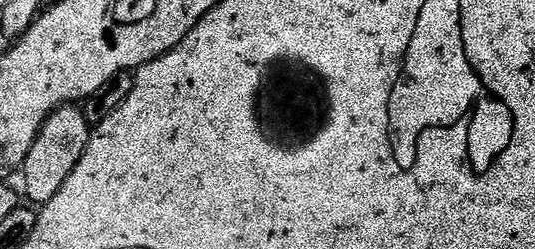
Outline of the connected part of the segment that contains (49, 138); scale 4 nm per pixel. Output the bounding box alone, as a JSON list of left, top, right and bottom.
[21,105,92,205]

